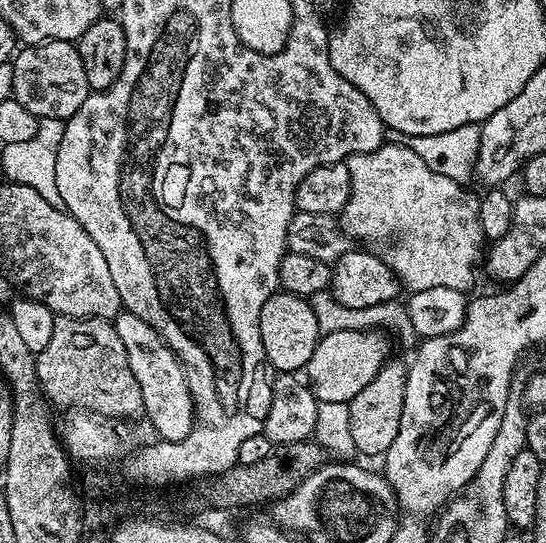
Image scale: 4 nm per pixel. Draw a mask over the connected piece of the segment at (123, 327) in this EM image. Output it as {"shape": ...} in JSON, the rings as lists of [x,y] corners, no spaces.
{"shape":[[[123,310],[114,317],[112,323],[116,334],[120,334],[120,342],[124,342],[128,366],[132,366],[136,382],[140,382],[142,412],[158,431],[157,439],[166,444],[175,444],[188,438],[188,434],[194,429],[194,403],[186,381],[186,369],[178,356],[167,346],[164,338],[160,338],[158,331],[148,322],[136,318],[136,314]]]}

